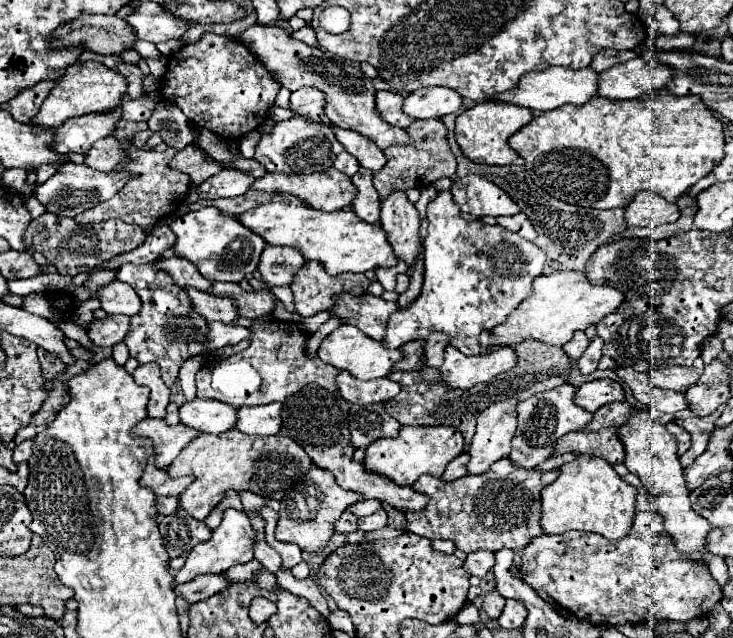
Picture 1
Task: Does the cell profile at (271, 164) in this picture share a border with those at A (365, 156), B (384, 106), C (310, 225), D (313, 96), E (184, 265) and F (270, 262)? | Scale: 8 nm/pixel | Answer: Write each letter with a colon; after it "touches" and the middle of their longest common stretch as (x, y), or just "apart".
A: touches (338, 139)
B: apart
C: apart
D: touches (310, 118)
E: apart
F: apart

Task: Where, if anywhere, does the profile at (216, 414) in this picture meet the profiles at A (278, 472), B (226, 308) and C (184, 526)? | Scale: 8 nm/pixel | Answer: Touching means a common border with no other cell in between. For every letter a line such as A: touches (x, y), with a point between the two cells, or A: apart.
A: touches (217, 433)
B: apart
C: apart

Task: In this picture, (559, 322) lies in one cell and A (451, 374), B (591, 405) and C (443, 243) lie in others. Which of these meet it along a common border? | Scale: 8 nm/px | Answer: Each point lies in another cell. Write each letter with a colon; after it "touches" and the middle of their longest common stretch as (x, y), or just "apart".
A: touches (503, 345)
B: apart
C: touches (520, 303)

